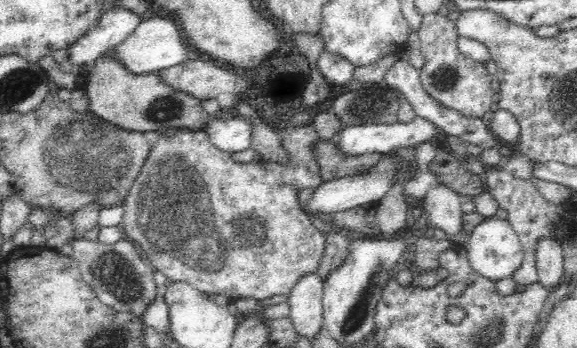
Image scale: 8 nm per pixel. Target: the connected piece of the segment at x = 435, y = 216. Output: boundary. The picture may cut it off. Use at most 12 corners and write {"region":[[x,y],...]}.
{"region":[[447,186],[430,189],[421,210],[450,236],[462,236],[463,198]]}

